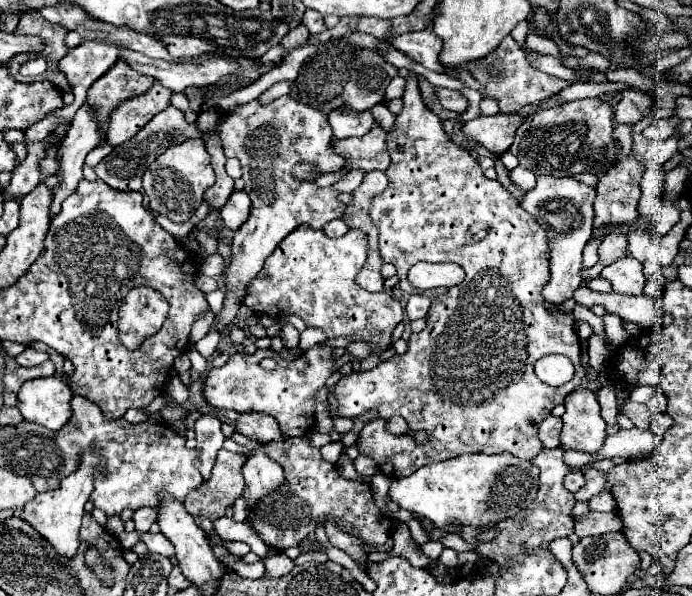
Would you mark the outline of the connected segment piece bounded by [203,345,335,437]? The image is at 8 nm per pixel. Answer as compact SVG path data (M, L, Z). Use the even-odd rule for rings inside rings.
M315 345L309 351L303 351L295 361L285 361L271 349L259 349L253 355L235 353L221 369L211 369L207 373L203 397L217 409L233 409L237 413L269 413L279 421L279 427L285 435L301 437L315 425L315 421L311 421L311 417L315 415L313 397L331 377L331 369L335 365L331 353L333 349L323 345ZM265 357L277 361L277 367L273 371L265 371L259 365Z

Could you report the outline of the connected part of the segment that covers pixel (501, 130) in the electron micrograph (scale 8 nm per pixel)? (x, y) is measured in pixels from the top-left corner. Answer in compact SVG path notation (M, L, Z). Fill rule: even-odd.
M479 115L477 119L471 119L463 125L463 133L469 139L475 139L475 143L483 145L485 149L489 149L495 155L505 153L515 137L515 131L519 129L519 125L525 121L525 117L521 115Z

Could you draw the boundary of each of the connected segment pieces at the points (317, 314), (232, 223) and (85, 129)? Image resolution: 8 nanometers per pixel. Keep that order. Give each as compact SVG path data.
M307 225L291 231L265 261L265 267L249 285L245 305L255 315L297 315L307 327L319 327L327 337L347 337L371 343L371 355L387 351L391 333L403 321L401 303L387 291L371 293L355 283L355 275L367 259L367 237L355 229L339 239L323 235Z
M233 191L231 197L229 197L229 201L221 209L223 225L229 227L229 229L233 229L233 231L239 229L247 221L249 211L251 211L249 195L245 191Z
M85 103L75 113L75 117L73 117L69 129L67 129L67 135L57 149L59 171L55 173L55 177L59 179L59 183L53 189L53 203L51 203L51 209L49 209L51 217L55 217L55 213L59 213L63 199L69 197L77 189L79 181L83 179L85 155L99 141L103 141L103 137L101 137L99 125L97 125L97 117L93 117L93 111Z

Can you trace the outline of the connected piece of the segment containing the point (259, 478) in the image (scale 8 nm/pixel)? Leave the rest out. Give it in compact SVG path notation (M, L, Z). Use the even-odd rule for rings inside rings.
M263 445L253 451L253 455L247 457L247 463L243 465L243 477L245 477L245 509L247 515L253 513L255 505L273 489L279 489L283 485L283 467L279 467L273 459L269 459L263 451Z

